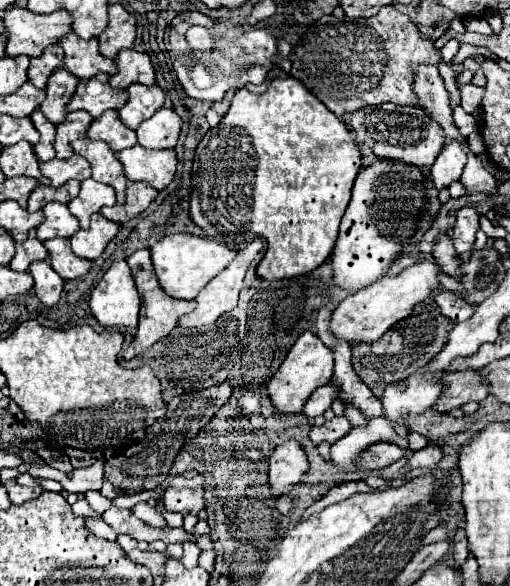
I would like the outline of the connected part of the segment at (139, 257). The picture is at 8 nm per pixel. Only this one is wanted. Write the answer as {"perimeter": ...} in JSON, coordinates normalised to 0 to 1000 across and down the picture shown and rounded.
{"perimeter":[[[292,425],[265,428],[257,439],[249,439],[249,452],[257,456],[257,466],[261,466],[261,476],[265,476],[265,486],[269,486],[269,497],[273,497],[273,503],[280,510],[276,514],[276,538],[273,538],[269,572],[265,572],[261,585],[253,589],[253,596],[241,602],[245,613],[261,613],[261,609],[284,602],[300,585],[308,585],[324,572],[331,572],[347,558],[347,544],[355,538],[363,538],[363,534],[371,534],[371,531],[382,527],[382,514],[351,514],[351,510],[339,510],[339,507],[324,503],[324,497],[316,493],[316,486],[308,480],[304,462],[300,462]]]}

